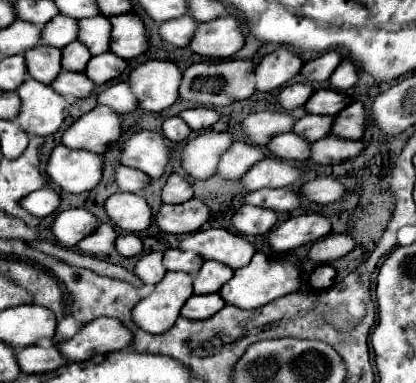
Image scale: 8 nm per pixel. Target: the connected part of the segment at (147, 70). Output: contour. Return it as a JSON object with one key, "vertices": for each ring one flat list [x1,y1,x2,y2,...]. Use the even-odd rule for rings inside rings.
{"vertices":[[148,61,136,67,128,81,146,111,164,111,178,99,182,71,172,61]]}

